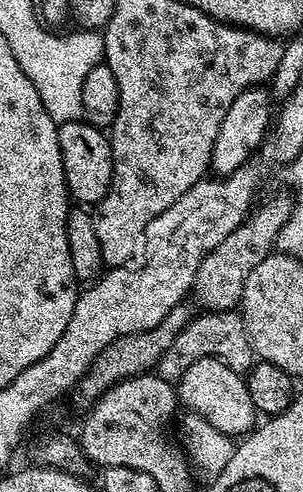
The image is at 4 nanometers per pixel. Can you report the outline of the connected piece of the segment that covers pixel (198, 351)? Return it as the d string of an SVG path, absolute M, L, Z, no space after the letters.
M206 311L201 315L203 317L195 316L191 319L184 327L184 331L180 331L180 335L176 335L176 339L172 339L172 347L168 347L168 351L164 351L164 355L160 355L160 363L156 370L157 377L177 383L184 375L184 371L188 371L188 367L192 367L192 363L196 363L196 359L205 357L220 359L237 373L245 375L250 372L251 367L256 363L256 354L248 331L242 322L241 312Z

